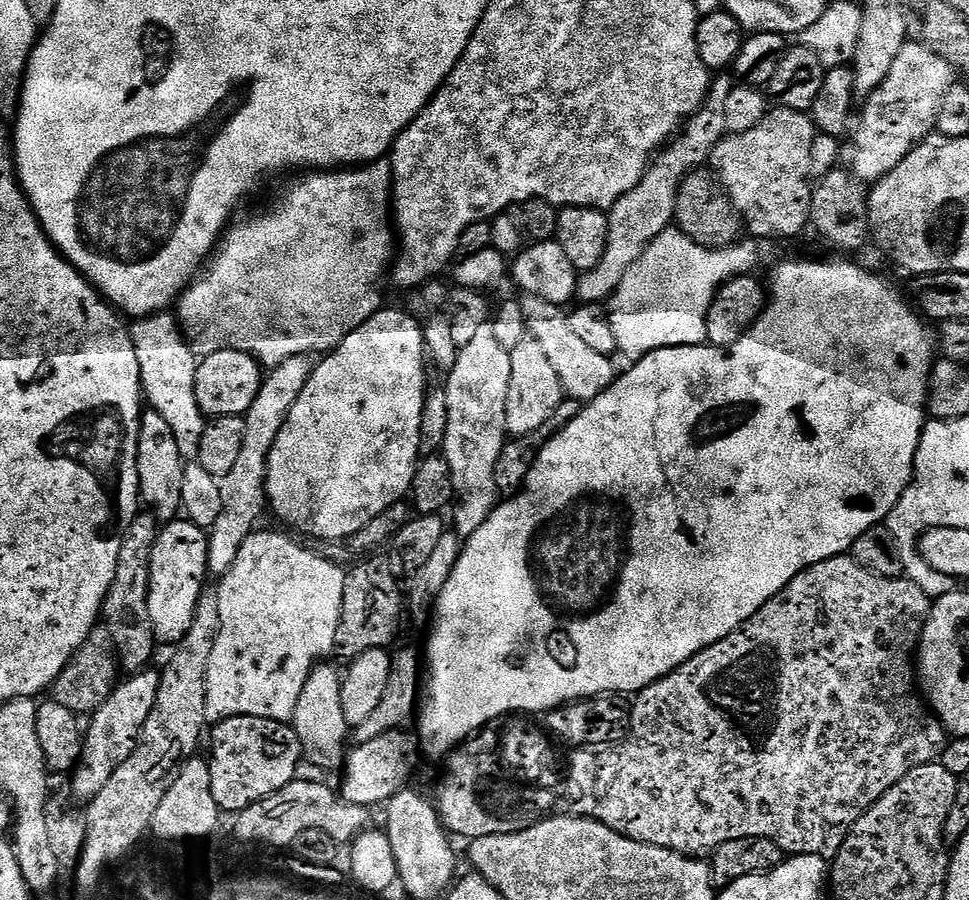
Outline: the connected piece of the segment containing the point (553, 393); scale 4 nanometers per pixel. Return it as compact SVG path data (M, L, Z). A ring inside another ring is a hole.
M529 338L522 341L518 347L511 349L511 353L510 394L506 402L506 426L509 437L523 438L546 427L550 418L554 418L558 406L562 406L566 393L558 376L558 370L554 370L553 363L546 356L546 350L536 339Z

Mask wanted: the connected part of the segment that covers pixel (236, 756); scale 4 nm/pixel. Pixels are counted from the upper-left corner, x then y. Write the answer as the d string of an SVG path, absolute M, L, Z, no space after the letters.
M235 716L219 721L211 729L212 789L221 813L239 814L246 806L278 794L290 781L297 779L300 762L305 759L302 743L291 723L270 718Z

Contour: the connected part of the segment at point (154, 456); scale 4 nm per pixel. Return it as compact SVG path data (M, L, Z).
M151 410L145 411L140 420L140 446L138 448L138 478L143 503L161 521L177 519L181 515L183 502L182 484L186 467L184 455L178 450L178 438L170 430L166 418Z

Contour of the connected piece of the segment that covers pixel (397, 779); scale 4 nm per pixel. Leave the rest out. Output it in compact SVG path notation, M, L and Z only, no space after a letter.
M408 730L387 732L365 744L356 744L347 755L342 770L344 785L339 785L340 795L346 802L369 810L375 809L375 804L387 805L388 801L411 785L408 783L416 768L416 748L418 752L417 737L413 733L411 736Z

